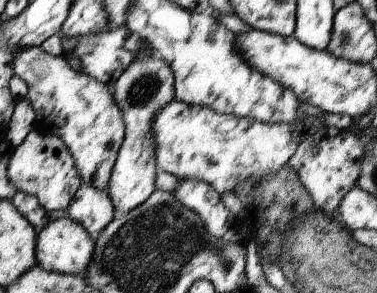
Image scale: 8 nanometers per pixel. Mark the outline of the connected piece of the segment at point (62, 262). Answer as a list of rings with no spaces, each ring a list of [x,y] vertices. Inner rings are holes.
[[[70,218],[49,221],[36,238],[36,263],[46,271],[61,274],[83,275],[93,255],[94,238]]]

